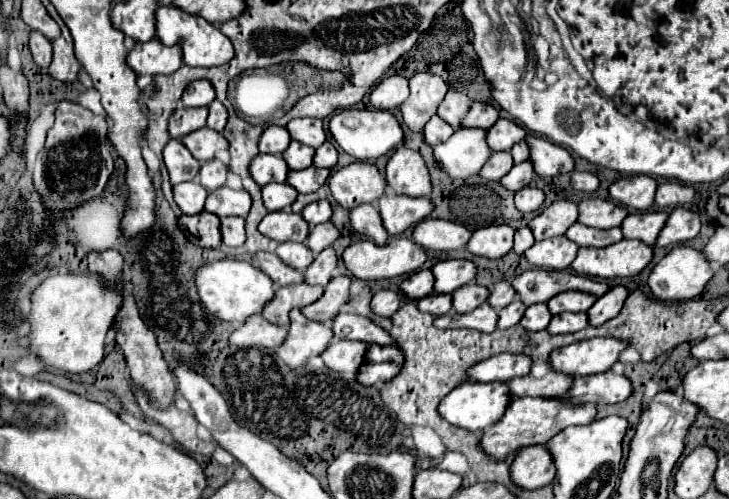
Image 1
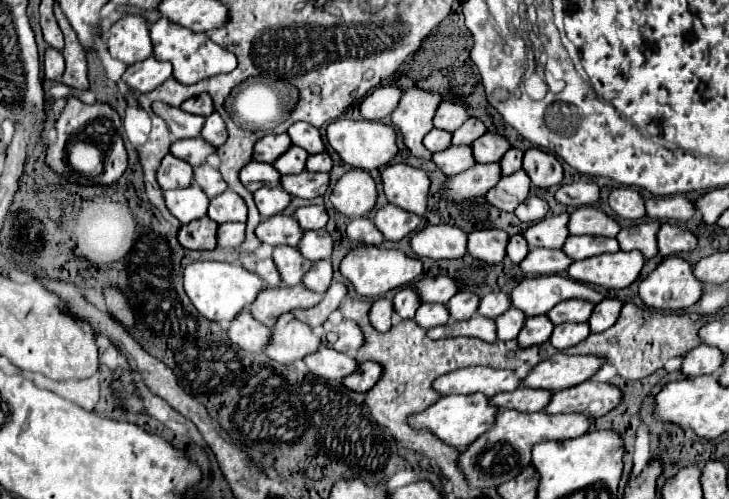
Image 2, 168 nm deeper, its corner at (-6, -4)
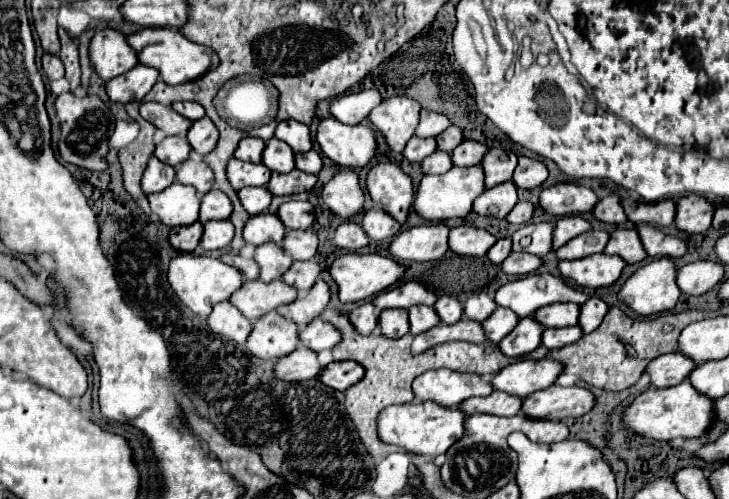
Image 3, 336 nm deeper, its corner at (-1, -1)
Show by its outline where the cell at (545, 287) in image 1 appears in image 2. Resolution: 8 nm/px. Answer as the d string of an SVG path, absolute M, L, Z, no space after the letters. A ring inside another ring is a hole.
M563 275L527 277L511 293L513 307L521 309L527 317L545 315L551 307L565 299L585 299L591 303L599 303L603 295L587 283Z

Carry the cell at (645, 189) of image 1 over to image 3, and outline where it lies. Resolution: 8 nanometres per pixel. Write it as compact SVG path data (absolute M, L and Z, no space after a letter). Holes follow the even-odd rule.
M610 194L596 204L594 216L596 216L596 220L606 222L606 224L624 224L626 222L626 214L624 214L624 210L620 206L620 198L616 194Z

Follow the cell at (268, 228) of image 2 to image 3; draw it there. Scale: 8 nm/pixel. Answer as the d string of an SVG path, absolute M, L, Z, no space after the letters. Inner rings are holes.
M276 214L250 216L250 220L244 226L244 240L254 246L260 246L264 242L280 244L284 240L284 234L286 234L286 228L282 226Z

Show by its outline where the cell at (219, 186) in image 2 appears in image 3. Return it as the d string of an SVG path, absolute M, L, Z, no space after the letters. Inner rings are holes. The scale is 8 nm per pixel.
M188 158L180 166L176 166L176 182L194 186L198 196L204 196L214 186L214 174L204 162L196 162Z

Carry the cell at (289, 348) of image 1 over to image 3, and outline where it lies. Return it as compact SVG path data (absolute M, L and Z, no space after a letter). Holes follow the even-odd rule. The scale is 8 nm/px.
M276 310L258 318L246 340L246 348L256 358L264 360L282 358L284 354L290 354L298 344L300 340L296 324L292 320L278 316Z

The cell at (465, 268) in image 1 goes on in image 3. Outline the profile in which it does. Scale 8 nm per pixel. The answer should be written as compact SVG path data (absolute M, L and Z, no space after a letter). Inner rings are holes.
M406 282L406 284L398 286L398 288L394 288L394 290L378 294L372 300L372 304L376 306L376 310L388 310L388 308L408 310L414 304L434 306L434 302L436 302L436 294L432 290L428 290L420 282Z

